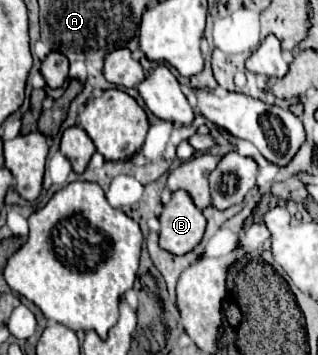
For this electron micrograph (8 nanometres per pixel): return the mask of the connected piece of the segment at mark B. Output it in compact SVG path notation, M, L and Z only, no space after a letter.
M175 190L171 200L163 204L159 216L159 246L171 254L187 254L193 250L205 232L205 216L185 190Z

